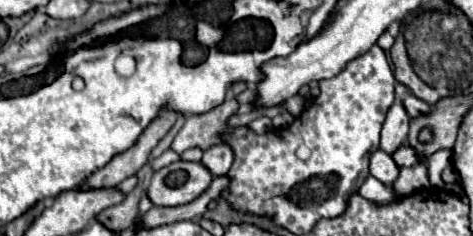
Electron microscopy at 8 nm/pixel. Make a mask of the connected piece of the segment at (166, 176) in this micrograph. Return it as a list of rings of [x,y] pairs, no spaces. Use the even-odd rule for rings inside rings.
[[[177,161],[153,173],[147,197],[155,207],[175,207],[197,199],[209,185],[213,175],[201,163]]]

